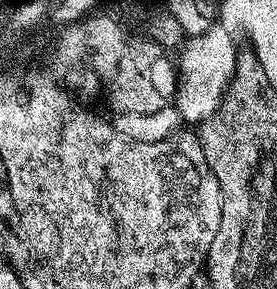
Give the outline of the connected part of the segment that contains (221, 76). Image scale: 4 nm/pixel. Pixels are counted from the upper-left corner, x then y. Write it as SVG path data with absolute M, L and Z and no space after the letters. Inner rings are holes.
M211 26L208 31L189 37L181 45L177 53L179 56L176 56L176 91L172 104L182 115L183 121L191 120L194 126L201 125L222 104L240 51L239 45L234 45L234 36L231 29Z

